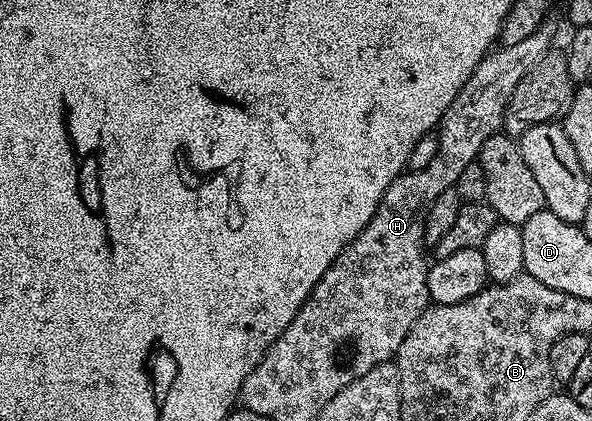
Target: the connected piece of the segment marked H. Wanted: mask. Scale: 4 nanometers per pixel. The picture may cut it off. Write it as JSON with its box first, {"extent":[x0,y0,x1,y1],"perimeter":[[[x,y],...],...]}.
{"extent":[309,20,556,309],"perimeter":[[[546,20],[534,32],[534,36],[526,36],[526,40],[513,46],[500,46],[493,49],[474,68],[470,80],[462,84],[458,96],[446,108],[444,119],[438,127],[438,152],[434,160],[421,170],[408,170],[395,178],[386,188],[370,224],[362,228],[362,232],[349,244],[344,251],[336,257],[334,264],[326,268],[322,280],[310,292],[309,299],[312,304],[318,304],[324,300],[324,284],[344,284],[352,272],[362,272],[362,264],[366,266],[366,274],[382,274],[392,276],[396,274],[398,280],[402,280],[402,290],[406,296],[418,298],[418,308],[426,309],[430,305],[428,289],[426,288],[426,276],[428,275],[429,263],[424,262],[424,221],[426,212],[438,196],[449,188],[455,187],[458,176],[462,176],[466,164],[477,161],[480,149],[490,136],[501,133],[504,125],[504,110],[508,106],[510,96],[514,96],[514,88],[518,88],[518,80],[538,64],[541,56],[553,45],[552,33],[556,26],[552,20]]]}

